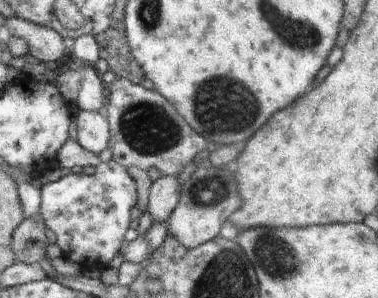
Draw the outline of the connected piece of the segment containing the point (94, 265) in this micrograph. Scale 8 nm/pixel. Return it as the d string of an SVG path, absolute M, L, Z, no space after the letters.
M112 159L110 162L101 162L95 169L94 174L73 173L45 184L41 189L39 210L45 227L56 234L56 243L64 256L70 258L70 263L75 268L86 271L103 270L123 246L126 230L135 225L134 219L130 216L132 216L132 208L136 205L137 188L134 179L128 174L127 167L123 167Z

